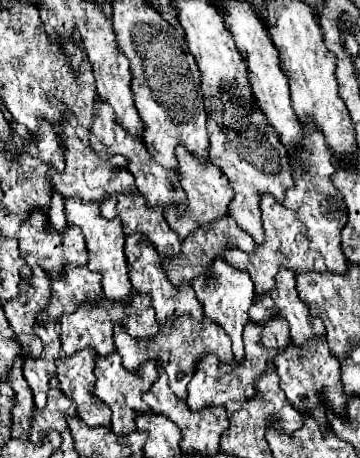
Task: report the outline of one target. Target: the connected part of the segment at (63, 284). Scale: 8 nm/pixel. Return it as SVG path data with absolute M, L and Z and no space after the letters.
M67 266L65 276L51 278L53 280L53 296L49 306L37 316L37 322L43 324L51 320L59 320L63 314L71 314L79 304L97 304L103 300L103 288L97 272L91 272L87 266Z

